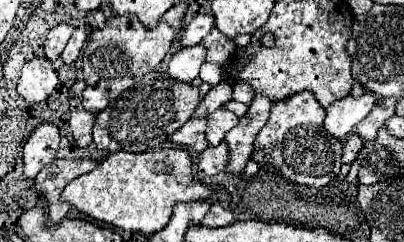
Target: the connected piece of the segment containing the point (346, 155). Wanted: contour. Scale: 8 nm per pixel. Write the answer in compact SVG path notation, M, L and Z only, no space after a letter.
M351 134L349 138L347 138L347 142L343 144L343 164L351 164L353 160L355 160L355 156L357 156L357 152L361 150L361 146L363 146L363 140L357 136L357 134Z

